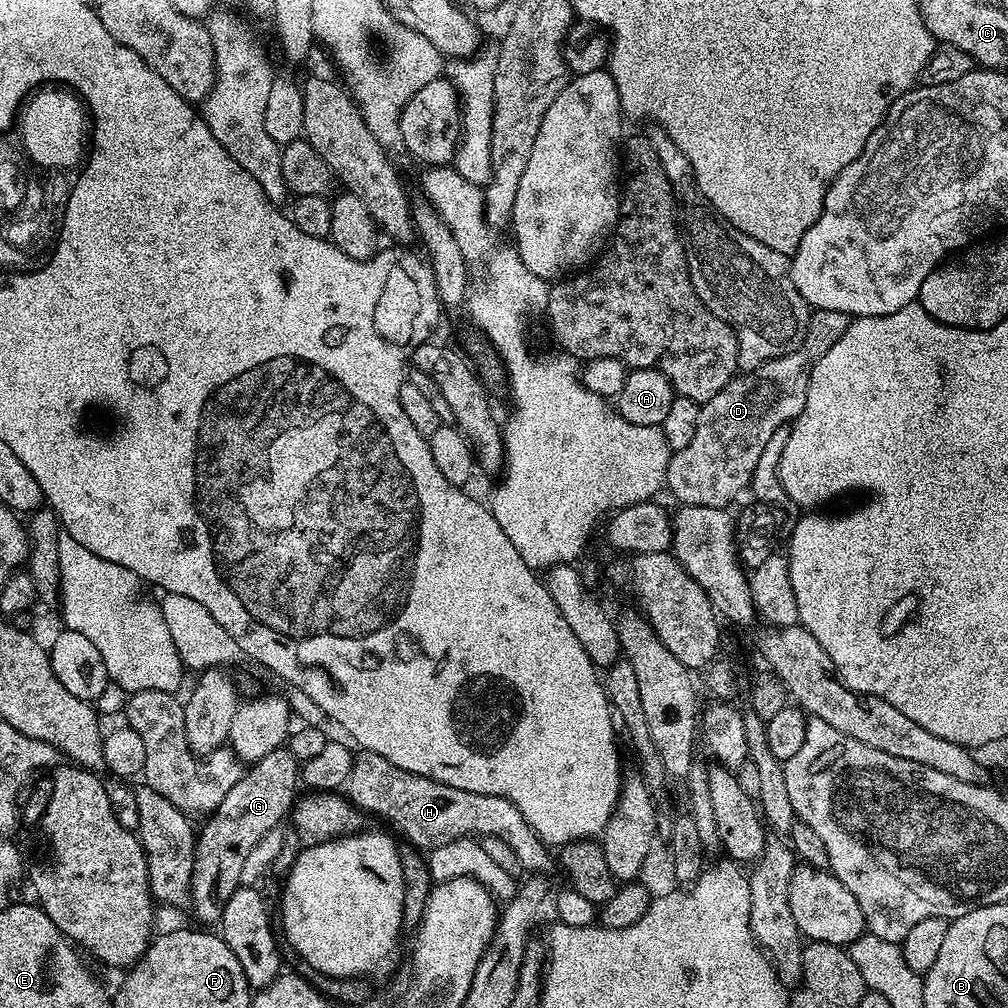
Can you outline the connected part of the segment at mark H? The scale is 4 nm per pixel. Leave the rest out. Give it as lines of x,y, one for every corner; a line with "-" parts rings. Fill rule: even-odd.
360,750
353,755
346,795
365,813
377,812
382,819
389,820
411,847
431,850
455,840
497,836
514,850
525,873
548,874
552,872
552,864
554,868
549,845
540,839
530,822
522,818
522,810
518,810
514,802
494,794
474,794
470,790
458,790
458,786
446,786
429,776
402,770
386,762
382,754

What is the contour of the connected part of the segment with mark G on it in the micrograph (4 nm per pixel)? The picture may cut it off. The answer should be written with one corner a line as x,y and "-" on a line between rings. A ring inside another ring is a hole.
287,746
270,750
270,754
266,754
249,767
252,769
241,780
235,781
233,779
229,783
226,798
222,798
220,805
205,819
208,821
205,822
204,829
199,829
196,838
196,857
194,858
192,898
190,901
190,909
192,908
193,914
204,923
201,925
219,925
224,903
228,901
230,894
234,894
236,888
241,887
242,866
246,863
246,854
250,854
250,850
254,850
254,846
258,846
262,834
280,828
283,825
283,820
285,823
286,817
291,813
293,803
298,796
296,784
298,788
301,783
300,766
301,761
296,760
294,754
290,754

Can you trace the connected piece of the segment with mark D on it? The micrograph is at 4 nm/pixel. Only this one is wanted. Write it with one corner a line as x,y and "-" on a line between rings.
815,309
808,317
806,338
802,338
798,350
751,369
750,375
733,376
729,384
722,386
722,390
714,394
714,398
701,404
698,430
694,430
690,446
686,446
686,450
672,452
668,462
666,488
667,491
672,491
673,498
680,500
681,505
715,508
728,508
731,500
738,499
740,491
743,488
745,491
751,485
754,466
758,466
758,457
762,454
766,441
774,434
774,430
791,425
802,414
806,406
806,394
810,390
810,374
818,358
822,358
822,354
826,354
826,350
830,350
830,346
834,346
834,342
838,342
842,334
846,334
849,323
850,317
838,310

